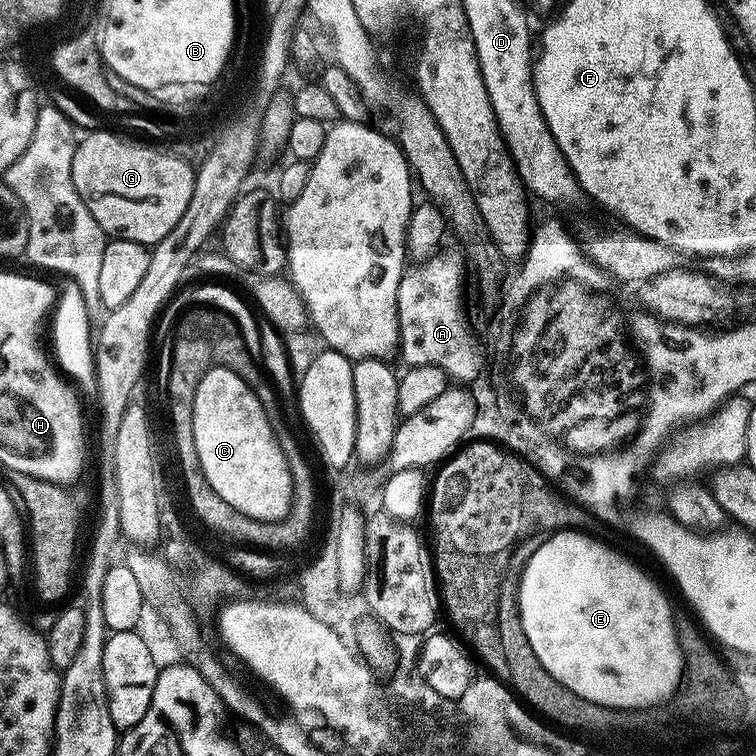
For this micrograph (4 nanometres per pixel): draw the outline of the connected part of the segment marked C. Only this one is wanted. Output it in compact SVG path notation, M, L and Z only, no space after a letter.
M212 368L202 378L202 382L198 382L198 390L194 394L194 446L198 450L202 474L209 486L214 490L214 494L218 494L218 498L222 498L225 502L230 502L230 506L234 506L234 510L238 510L255 520L283 520L292 505L290 466L288 465L288 460L284 457L284 452L280 449L277 429L275 427L272 429L272 427L274 427L273 421L262 410L255 391L246 382L242 382L242 378L238 378L238 374L234 374L225 368Z

